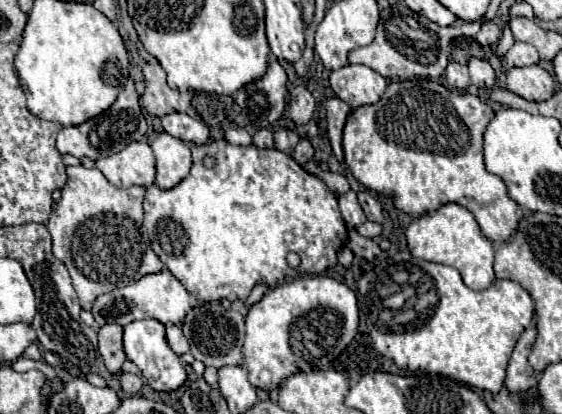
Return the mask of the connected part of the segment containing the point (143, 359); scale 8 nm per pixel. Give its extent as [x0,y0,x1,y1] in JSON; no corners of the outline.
[123,320,187,392]

